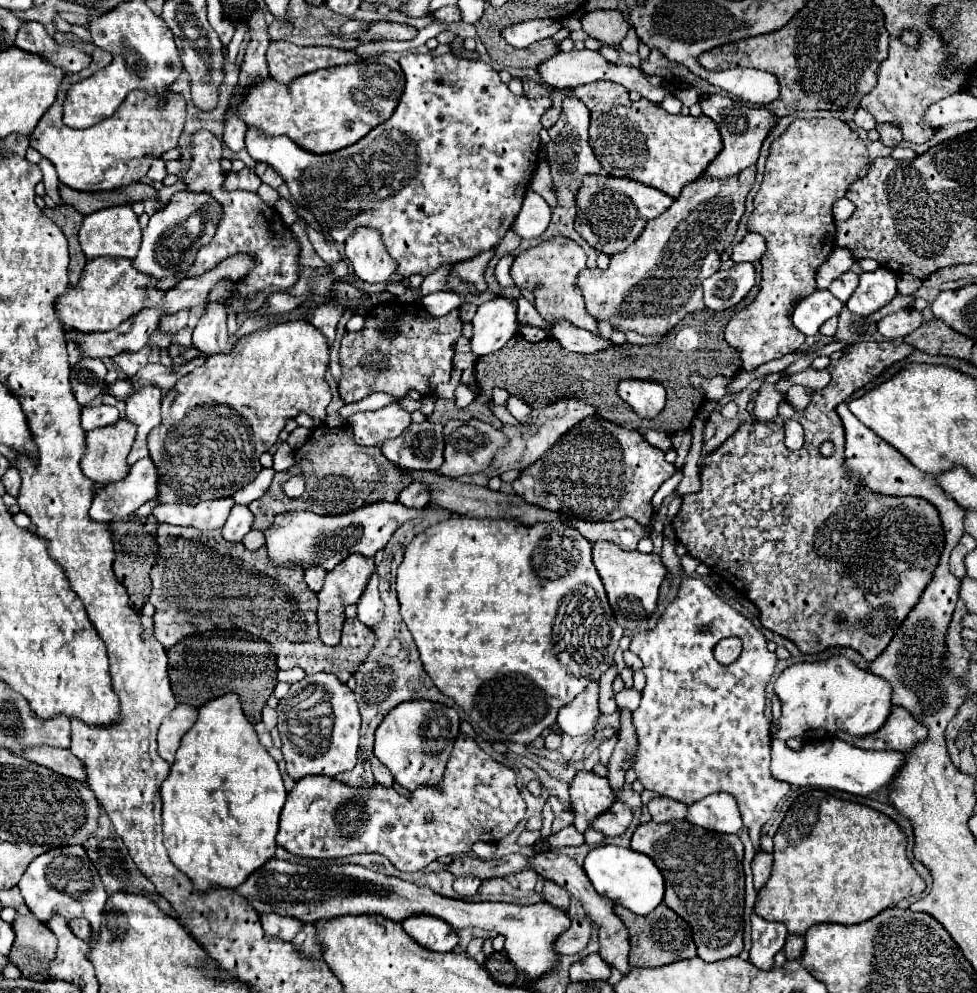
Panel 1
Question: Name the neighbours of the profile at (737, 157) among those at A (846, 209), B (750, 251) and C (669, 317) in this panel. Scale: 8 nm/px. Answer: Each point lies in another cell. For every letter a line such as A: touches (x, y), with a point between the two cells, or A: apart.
A: apart
B: apart
C: touches (728, 176)

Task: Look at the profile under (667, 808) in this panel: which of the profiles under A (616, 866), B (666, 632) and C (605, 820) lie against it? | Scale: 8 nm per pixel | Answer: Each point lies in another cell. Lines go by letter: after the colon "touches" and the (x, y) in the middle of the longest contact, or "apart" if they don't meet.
A: apart
B: touches (673, 799)
C: apart

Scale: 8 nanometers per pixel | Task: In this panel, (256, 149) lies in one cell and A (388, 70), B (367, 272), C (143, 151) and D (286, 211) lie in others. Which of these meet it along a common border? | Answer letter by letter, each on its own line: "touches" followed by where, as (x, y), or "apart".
A: touches (342, 147)
B: touches (382, 243)
C: apart
D: touches (293, 202)

